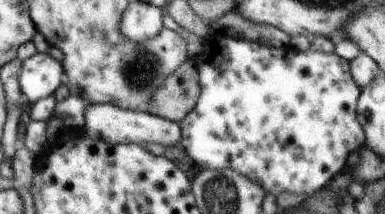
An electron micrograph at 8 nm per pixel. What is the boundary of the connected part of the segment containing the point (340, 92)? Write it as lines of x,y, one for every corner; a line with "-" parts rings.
217,30
209,31
204,40
203,51
193,59
201,92
195,108
179,122
183,148
193,162
207,170
231,168
257,182
266,194
291,192
310,197
329,186
332,178
346,168
349,154
365,143
356,115
361,89
351,76
350,62
335,53
313,49
301,52
290,44
261,46

